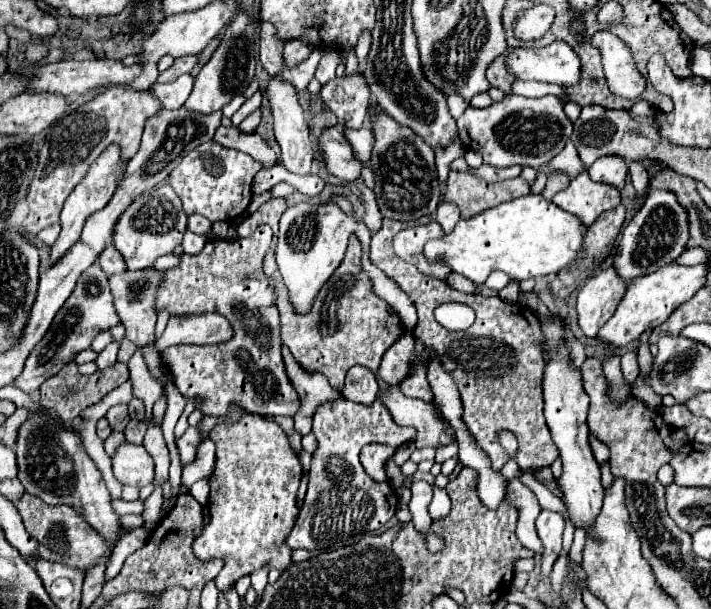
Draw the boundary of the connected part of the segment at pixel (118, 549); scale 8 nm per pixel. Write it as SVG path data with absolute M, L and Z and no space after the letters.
M142 528L133 529L128 535L122 537L113 549L112 557L106 567L106 581L114 579L124 564L128 555L134 553L148 541L150 533Z

